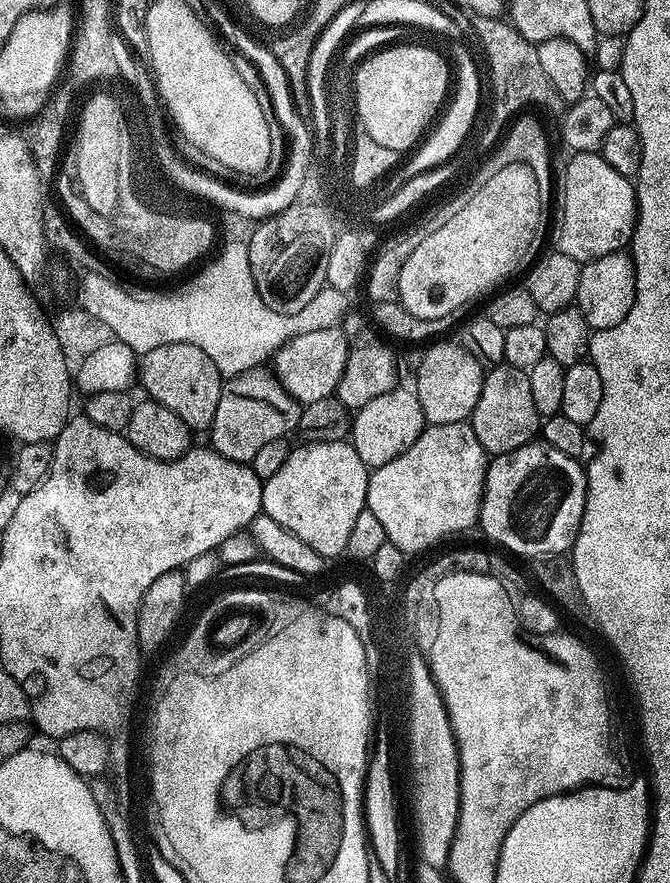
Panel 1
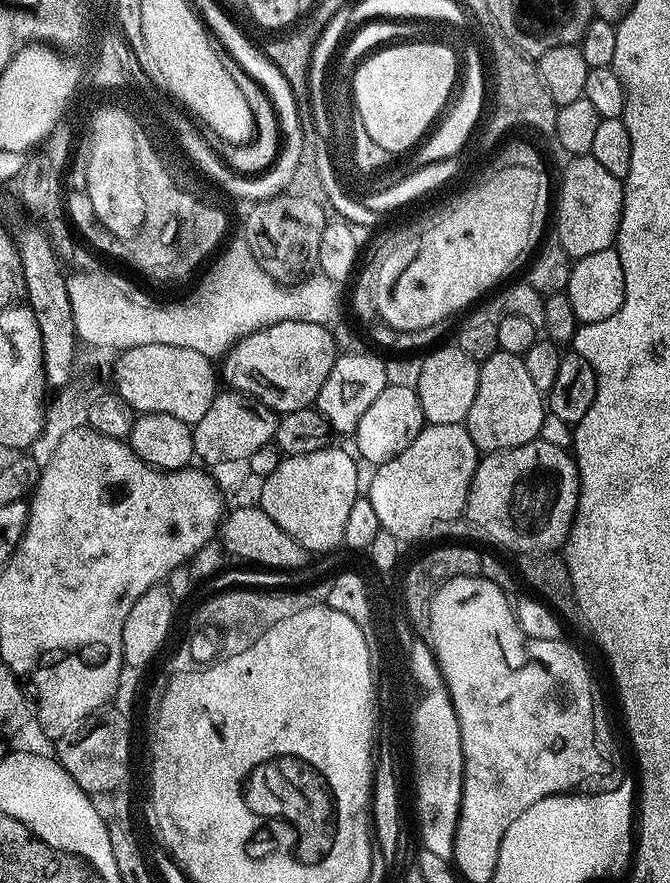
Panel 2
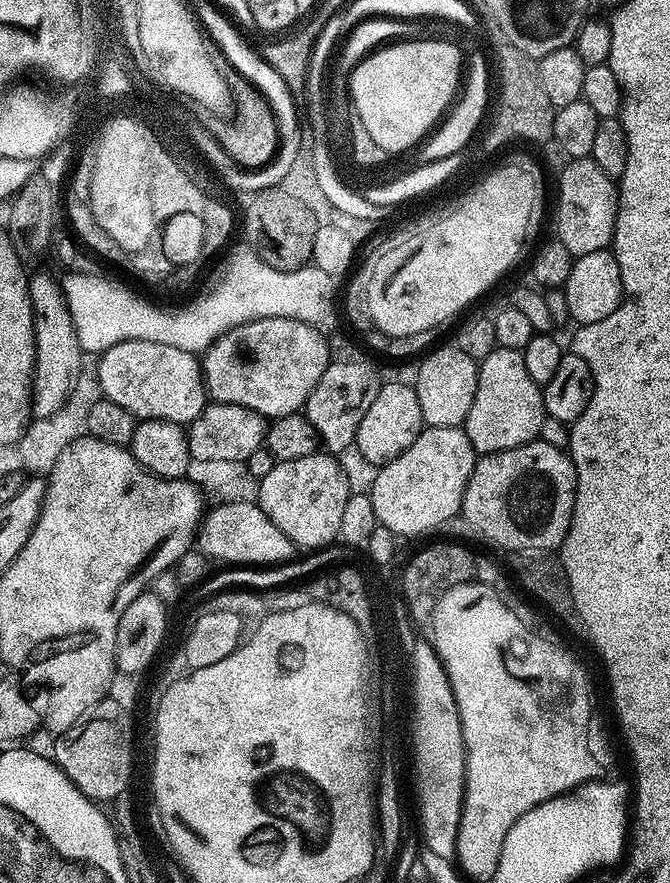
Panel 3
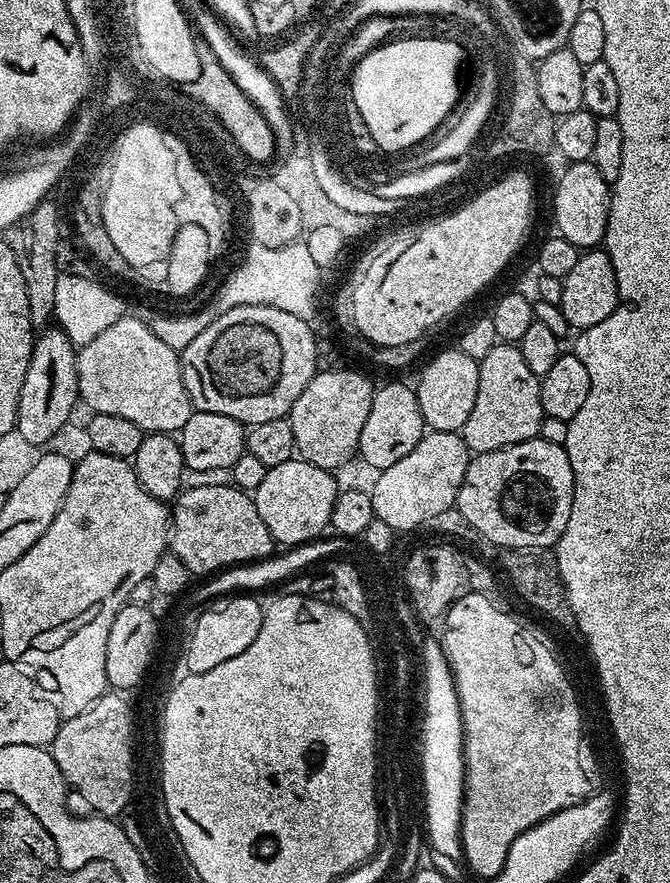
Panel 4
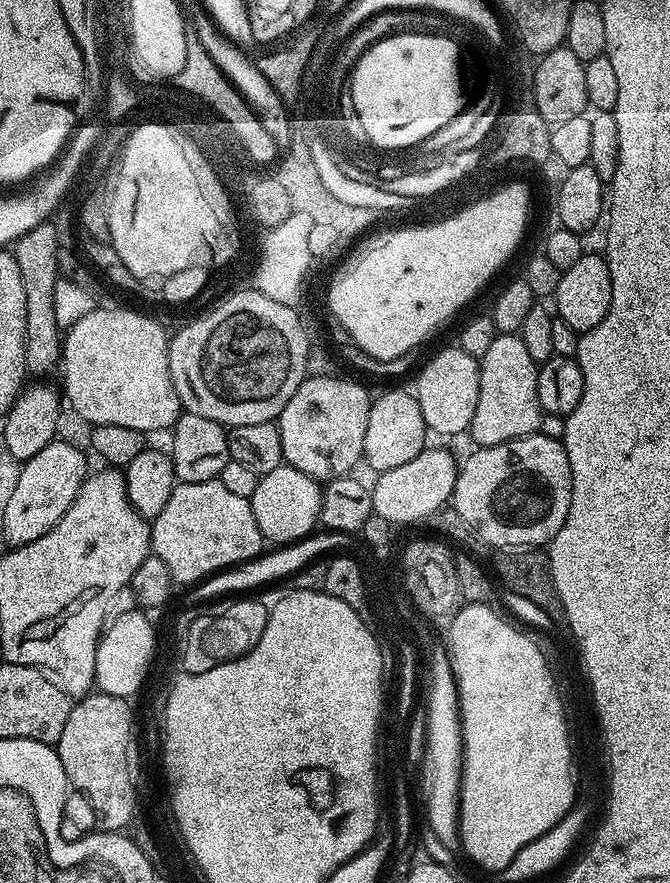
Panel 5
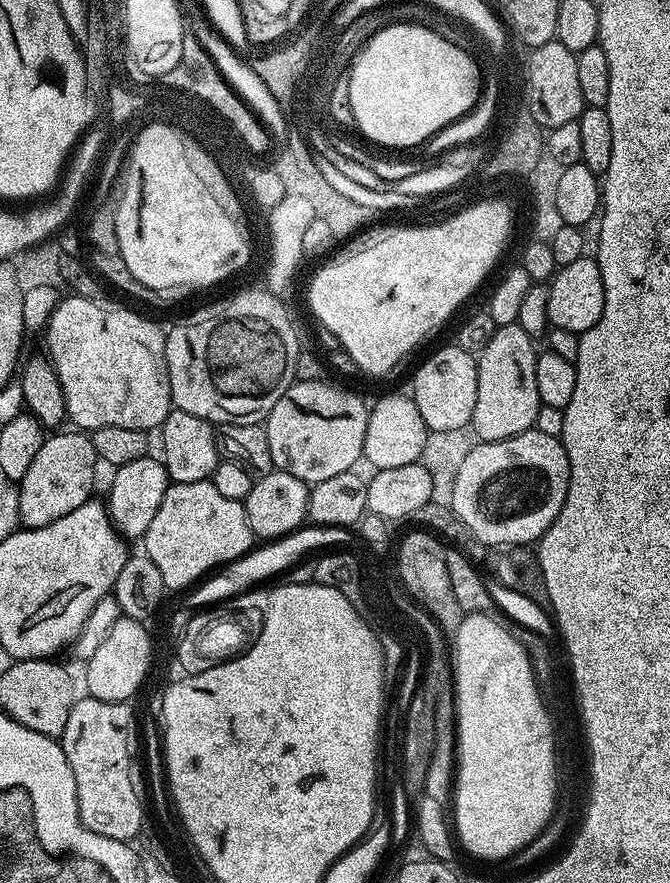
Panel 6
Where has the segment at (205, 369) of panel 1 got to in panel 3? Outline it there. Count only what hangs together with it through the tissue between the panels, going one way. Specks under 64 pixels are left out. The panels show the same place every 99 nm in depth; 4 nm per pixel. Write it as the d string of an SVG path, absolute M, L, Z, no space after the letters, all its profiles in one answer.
M122 340L99 353L96 372L103 399L118 402L140 420L169 420L187 426L198 418L206 403L201 361L178 346Z

